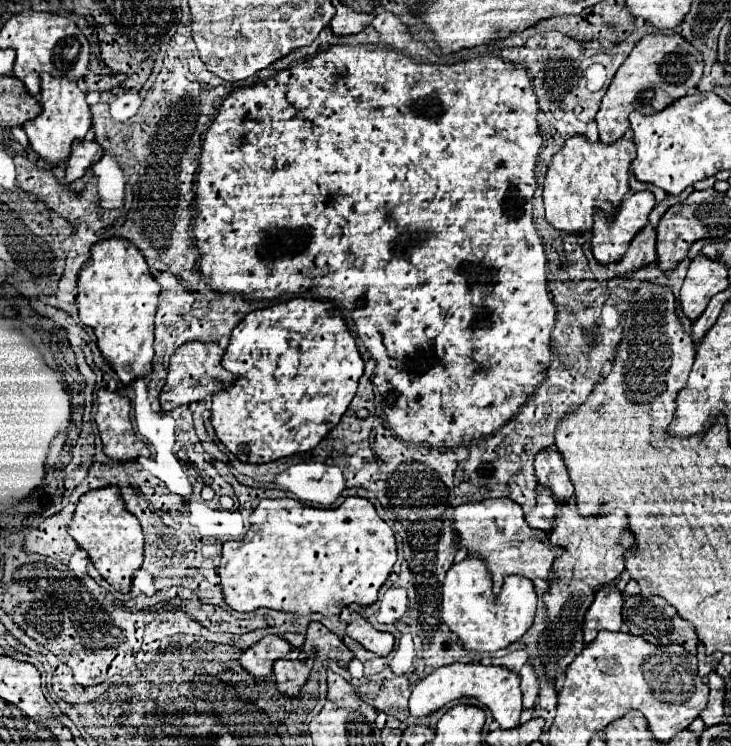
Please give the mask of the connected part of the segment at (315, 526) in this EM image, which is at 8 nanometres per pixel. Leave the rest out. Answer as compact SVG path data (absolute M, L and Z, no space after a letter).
M345 498L339 508L313 508L299 500L261 500L249 516L249 530L239 542L225 542L217 574L221 578L223 600L231 610L253 612L257 608L271 608L307 616L319 612L323 616L337 616L349 604L369 606L377 600L379 588L389 578L397 560L395 536L387 522L383 522L373 504L365 498Z

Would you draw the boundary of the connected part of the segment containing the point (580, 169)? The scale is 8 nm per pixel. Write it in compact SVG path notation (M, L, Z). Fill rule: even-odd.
M573 136L561 152L553 156L543 184L545 220L567 234L589 234L595 210L603 210L613 220L625 194L629 192L629 166L635 160L633 140L621 138L615 144L591 144L585 136Z

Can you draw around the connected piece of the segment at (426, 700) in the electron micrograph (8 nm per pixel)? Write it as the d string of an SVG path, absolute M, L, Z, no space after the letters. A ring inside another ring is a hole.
M453 664L445 666L427 678L423 678L415 688L409 698L409 714L413 718L429 716L441 708L445 708L451 700L459 698L477 698L481 704L485 704L493 720L499 724L503 730L511 730L519 726L519 716L521 716L521 690L519 690L519 676L507 668L499 666L483 666L483 664Z

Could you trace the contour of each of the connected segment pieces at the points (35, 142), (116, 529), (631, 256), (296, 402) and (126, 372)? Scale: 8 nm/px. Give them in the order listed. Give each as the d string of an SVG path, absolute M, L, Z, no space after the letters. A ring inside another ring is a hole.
M41 74L41 106L43 112L23 124L33 150L47 162L61 162L71 154L71 144L83 140L91 128L91 110L85 102L85 92L73 80L53 78L51 74Z
M117 486L89 490L83 494L79 498L73 520L67 526L67 532L73 536L79 548L89 554L93 566L117 592L129 592L131 576L143 562L143 532L139 520L127 512Z
M645 226L629 244L627 254L613 266L613 276L627 276L657 260L655 256L655 228Z
M302 297L245 316L245 320L233 330L223 356L223 366L237 378L231 388L213 394L211 424L229 452L241 462L253 464L265 464L313 450L323 436L337 426L357 392L359 378L363 376L361 354L337 306L329 300Z
M123 238L95 244L91 258L79 272L79 318L93 328L101 356L125 386L147 376L153 368L149 364L153 362L153 318L159 290L143 254Z

